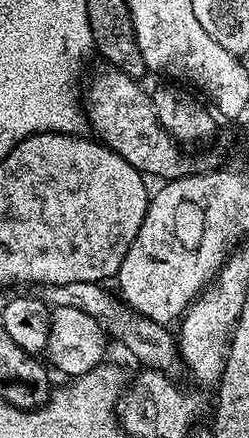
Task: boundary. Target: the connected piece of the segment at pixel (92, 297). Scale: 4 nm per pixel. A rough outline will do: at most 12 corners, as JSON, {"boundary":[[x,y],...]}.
{"boundary":[[95,282],[42,286],[50,308],[87,312],[110,339],[173,378],[185,365],[166,323]]}

